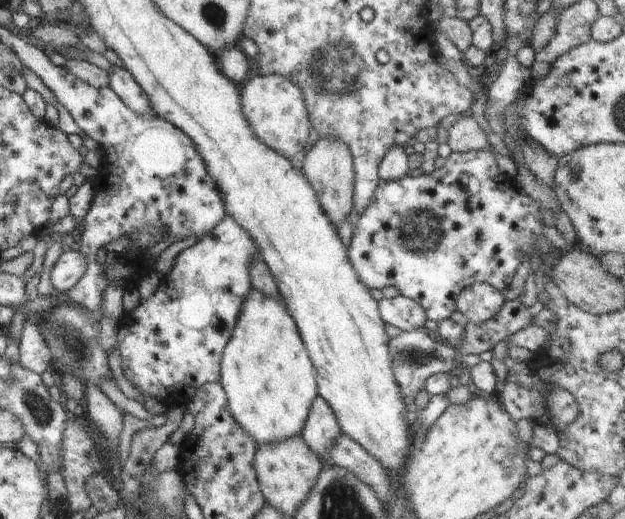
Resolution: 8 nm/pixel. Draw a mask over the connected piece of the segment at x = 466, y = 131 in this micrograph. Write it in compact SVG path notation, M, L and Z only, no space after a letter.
M469 114L461 115L448 130L447 144L453 152L468 152L491 147L481 127Z

